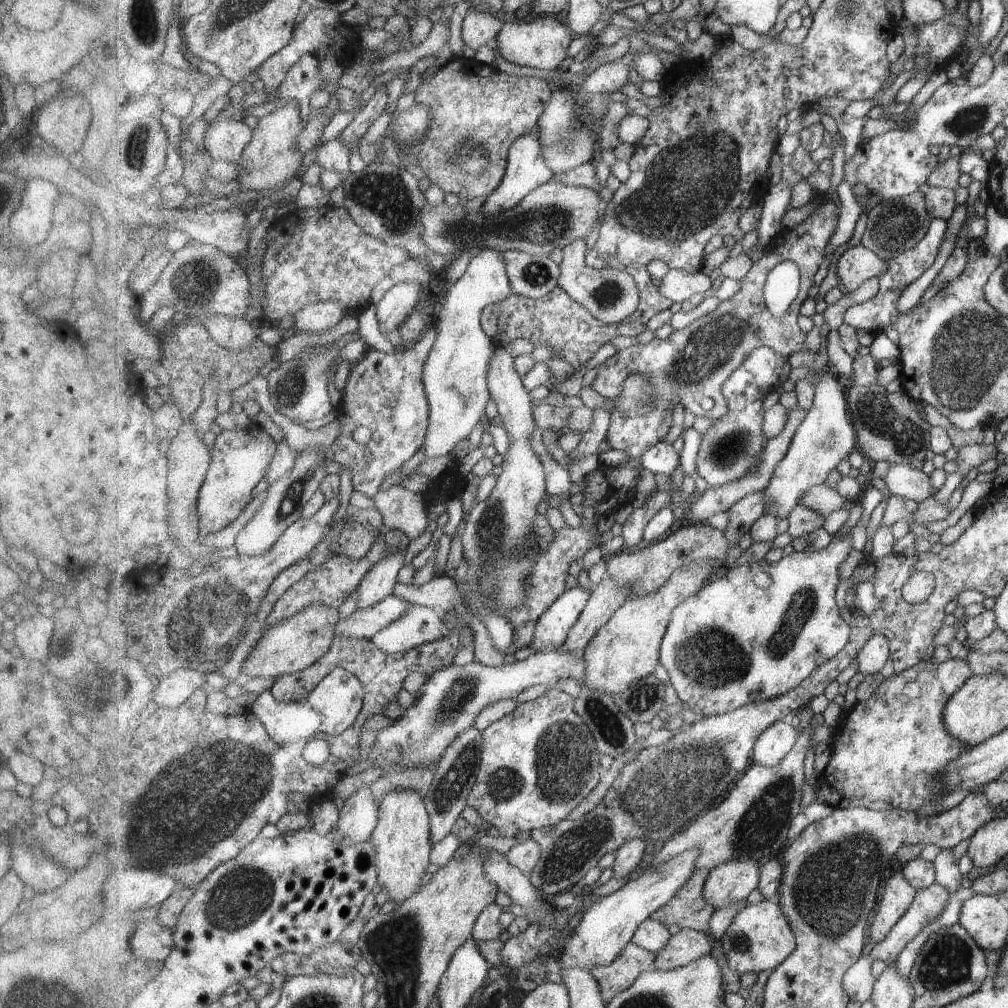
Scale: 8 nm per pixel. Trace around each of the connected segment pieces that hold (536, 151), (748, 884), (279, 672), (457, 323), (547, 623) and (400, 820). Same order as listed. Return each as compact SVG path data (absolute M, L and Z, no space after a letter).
M532 131L519 138L516 144L511 147L508 165L502 184L490 197L487 197L481 206L485 215L498 215L499 213L515 208L530 192L544 185L546 182L554 180L555 174L546 165L546 160L542 155L542 144L538 139L539 132Z
M756 860L723 863L709 873L703 896L717 910L737 904L746 906L749 894L758 889L762 864Z
M322 604L305 607L295 616L279 621L274 627L261 636L257 646L253 648L243 662L241 670L263 678L279 678L283 675L303 672L323 658L332 647L338 622L341 619L339 609Z
M483 249L471 259L468 271L447 292L443 302L439 304L438 339L431 349L429 358L424 366L423 382L430 402L430 425L424 445L425 456L442 457L451 454L451 450L469 434L479 423L487 421L486 408L492 400L487 375L490 370L491 359L494 358L497 344L482 327L482 314L487 305L505 300L512 295L513 289L506 269L505 257L500 250Z
M577 585L567 589L538 620L531 648L539 651L557 650L566 640L590 601L592 590Z
M397 789L382 800L378 827L370 840L377 847L378 884L388 898L400 906L422 889L421 878L430 868L431 842L430 814L425 796L418 791Z

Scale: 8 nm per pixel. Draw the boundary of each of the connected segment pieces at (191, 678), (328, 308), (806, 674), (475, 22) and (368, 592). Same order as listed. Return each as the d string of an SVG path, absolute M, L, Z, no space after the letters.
M181 669L169 674L163 677L161 688L157 690L157 700L165 709L179 708L196 690L203 689L207 678L206 673L193 669Z
M321 300L307 305L294 315L293 328L306 333L321 333L337 326L346 315L344 310L336 300Z
M853 528L849 533L837 535L831 544L822 551L804 553L794 551L793 554L783 557L778 563L770 563L766 558L759 562L729 568L725 576L710 584L705 585L698 593L682 602L672 614L670 625L665 633L660 646L660 664L667 670L671 684L677 692L677 698L691 706L695 712L710 717L713 715L724 715L732 710L741 708L749 703L758 703L774 698L779 698L789 691L795 690L803 681L811 676L822 664L837 656L847 645L850 644L851 625L842 617L839 600L837 599L838 586L843 581L839 576L841 564L849 558L853 550Z
M474 7L464 20L464 43L475 52L481 46L485 46L489 40L497 38L504 23L494 13L480 12Z
M402 549L392 551L380 560L358 586L359 608L371 608L393 595L394 588L398 585L397 574L405 565L406 550Z

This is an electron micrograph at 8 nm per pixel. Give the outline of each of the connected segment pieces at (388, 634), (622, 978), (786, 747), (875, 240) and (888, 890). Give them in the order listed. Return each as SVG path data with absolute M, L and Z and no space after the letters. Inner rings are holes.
M411 605L407 613L399 618L398 621L390 624L386 629L378 632L372 641L383 650L383 652L389 655L403 655L412 648L441 640L447 634L446 622L443 620L441 611L423 605Z
M631 942L626 946L626 949L619 955L619 958L617 958L613 964L610 964L609 966L595 965L590 971L599 983L606 1004L611 1002L611 1000L613 1000L613 998L615 998L619 993L630 989L643 972L651 970L656 958L657 955L655 953Z
M788 719L777 721L756 742L753 763L766 767L777 766L793 750L799 735L799 728L792 726Z
M914 192L891 201L881 200L869 211L861 243L882 259L889 260L912 249L925 236L931 222L933 216L926 205L926 196L923 196L923 192Z
M895 873L884 886L878 912L873 916L870 936L875 944L883 942L894 930L894 926L914 904L918 888L911 886L905 875Z

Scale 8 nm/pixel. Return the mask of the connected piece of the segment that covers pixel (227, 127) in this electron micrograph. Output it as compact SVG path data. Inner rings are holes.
M233 117L223 118L219 122L213 122L205 132L204 146L215 161L239 163L250 146L253 133L254 129L251 130L242 121L236 121Z

